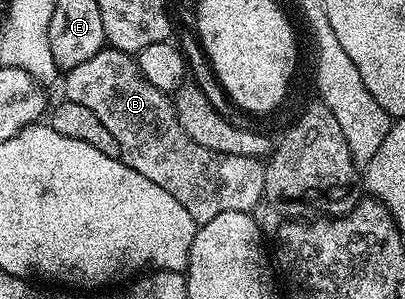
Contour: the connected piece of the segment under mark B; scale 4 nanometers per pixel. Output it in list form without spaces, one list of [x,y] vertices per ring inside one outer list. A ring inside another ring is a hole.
[[[105,48],[90,56],[90,60],[78,64],[78,68],[67,71],[63,78],[63,97],[69,102],[90,108],[90,112],[94,112],[94,116],[98,116],[98,120],[102,120],[102,124],[110,128],[114,140],[118,140],[120,161],[134,168],[134,172],[142,172],[146,180],[154,180],[158,188],[170,192],[170,196],[174,196],[174,200],[178,200],[178,204],[182,204],[182,208],[190,212],[196,223],[203,224],[214,220],[214,216],[222,216],[222,212],[247,214],[261,205],[264,196],[264,166],[261,159],[210,152],[210,148],[194,144],[194,140],[190,140],[190,136],[182,132],[169,95],[144,78],[133,55]]]

